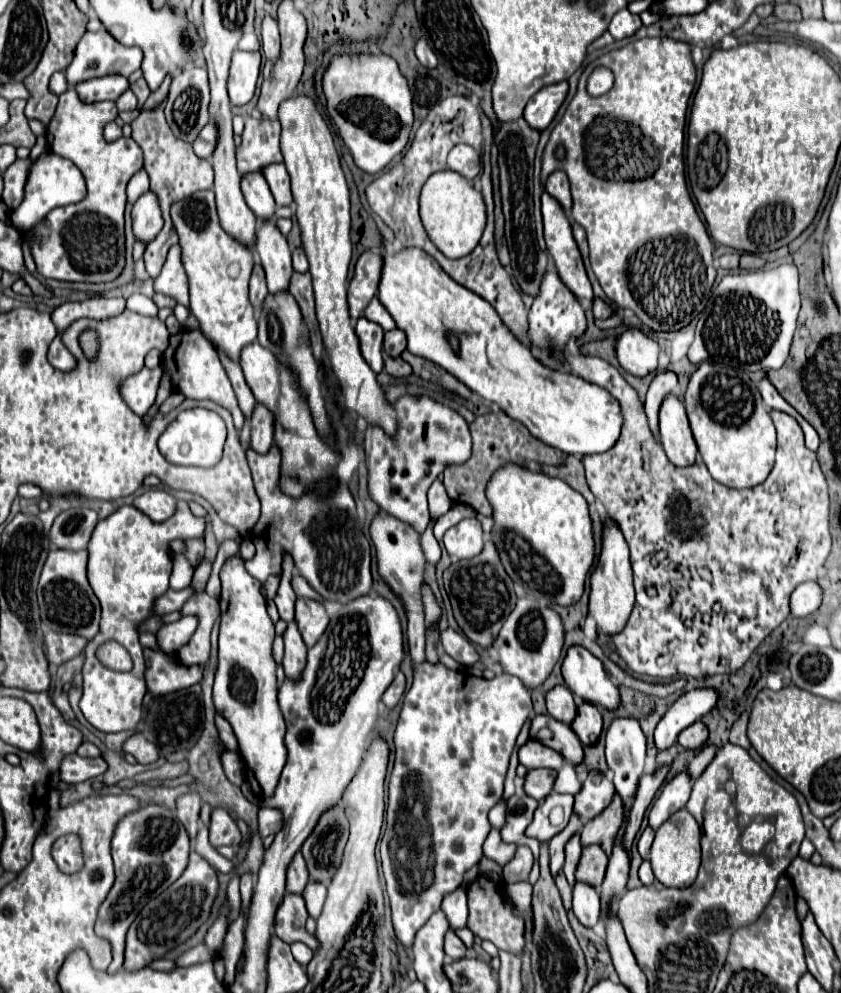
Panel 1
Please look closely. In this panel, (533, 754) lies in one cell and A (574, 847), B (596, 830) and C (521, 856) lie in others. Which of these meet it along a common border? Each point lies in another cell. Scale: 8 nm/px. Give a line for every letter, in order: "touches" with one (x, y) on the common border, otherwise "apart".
A: apart
B: apart
C: apart

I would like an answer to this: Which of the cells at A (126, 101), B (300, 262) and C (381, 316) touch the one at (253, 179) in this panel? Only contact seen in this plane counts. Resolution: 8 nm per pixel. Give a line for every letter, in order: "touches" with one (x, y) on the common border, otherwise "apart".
A: apart
B: apart
C: apart

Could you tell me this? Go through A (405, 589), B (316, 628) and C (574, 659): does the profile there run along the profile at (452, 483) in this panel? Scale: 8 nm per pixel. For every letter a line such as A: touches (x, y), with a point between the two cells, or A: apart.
A: apart
B: apart
C: apart

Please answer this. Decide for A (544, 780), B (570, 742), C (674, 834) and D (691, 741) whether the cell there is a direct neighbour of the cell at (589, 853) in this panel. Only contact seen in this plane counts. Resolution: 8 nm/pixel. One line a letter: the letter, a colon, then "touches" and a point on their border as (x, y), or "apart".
A: apart
B: apart
C: apart
D: apart

